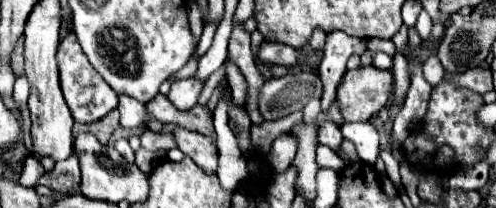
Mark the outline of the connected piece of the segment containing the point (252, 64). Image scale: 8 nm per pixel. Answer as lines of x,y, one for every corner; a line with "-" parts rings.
243,23
233,27
231,33
227,60
234,62
242,72
249,85
249,97
247,99
247,112
253,123
261,123
261,115
258,110
259,87
263,85
263,75
257,69
256,59
251,51
251,35
243,29

